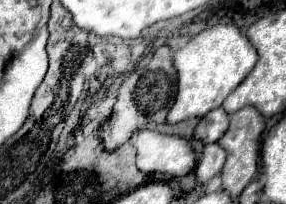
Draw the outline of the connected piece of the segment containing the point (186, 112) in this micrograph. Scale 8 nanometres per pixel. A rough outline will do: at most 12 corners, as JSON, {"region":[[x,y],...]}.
{"region":[[213,25],[173,53],[167,123],[203,117],[249,75],[257,51]]}

